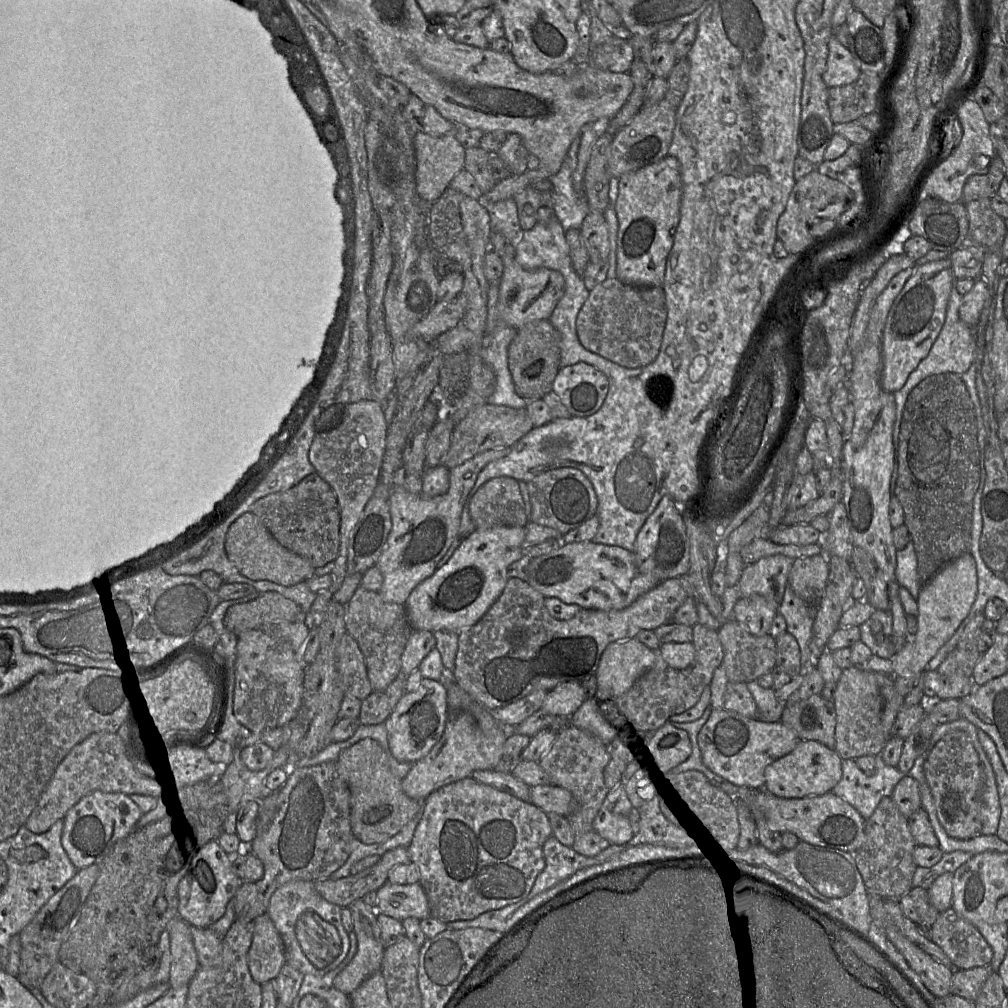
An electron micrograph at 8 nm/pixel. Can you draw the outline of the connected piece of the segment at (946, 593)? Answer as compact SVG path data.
M966 553L946 565L921 588L918 598L917 632L912 642L904 646L890 659L894 677L912 677L927 670L929 661L952 637L961 622L967 617L977 595L976 562L971 553Z

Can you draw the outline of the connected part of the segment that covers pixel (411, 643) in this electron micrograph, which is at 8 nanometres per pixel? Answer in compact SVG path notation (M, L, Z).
M412 629L401 656L401 675L405 678L412 671L417 670L435 644L432 632Z

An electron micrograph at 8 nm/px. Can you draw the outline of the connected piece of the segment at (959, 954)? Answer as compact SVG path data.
M952 907L941 912L930 928L930 939L949 958L954 969L989 966L993 950L978 929Z

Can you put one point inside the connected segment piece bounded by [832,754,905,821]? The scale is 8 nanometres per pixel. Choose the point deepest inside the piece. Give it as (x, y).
(864, 793)

